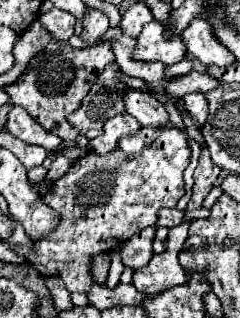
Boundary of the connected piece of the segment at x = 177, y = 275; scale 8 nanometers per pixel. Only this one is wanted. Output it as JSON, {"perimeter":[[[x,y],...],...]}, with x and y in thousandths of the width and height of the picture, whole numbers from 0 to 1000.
{"perimeter":[[[754,698],[746,711],[721,711],[704,723],[704,761],[696,786],[679,799],[654,799],[629,811],[629,824],[554,855],[554,899],[596,925],[663,925],[671,912],[721,906],[729,893],[779,887],[779,862],[763,855],[738,799],[754,786],[754,761],[771,761],[788,698]]]}

